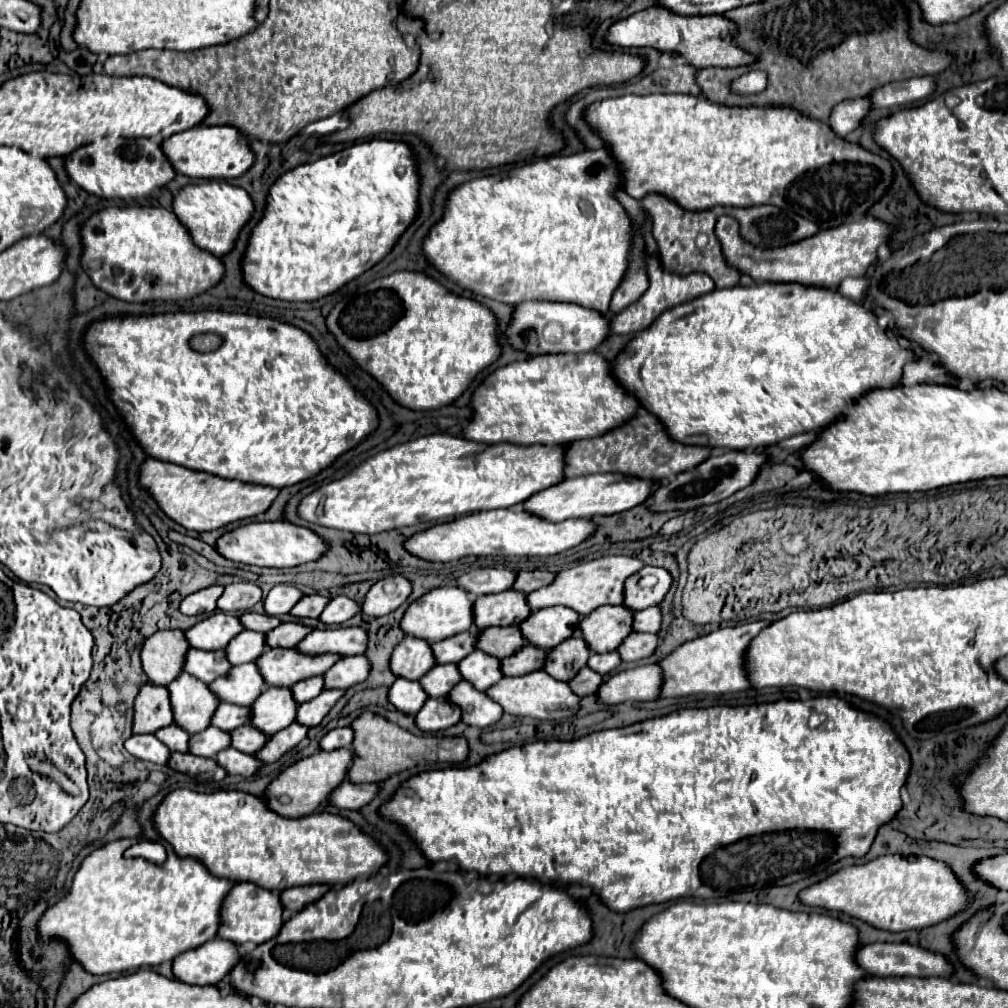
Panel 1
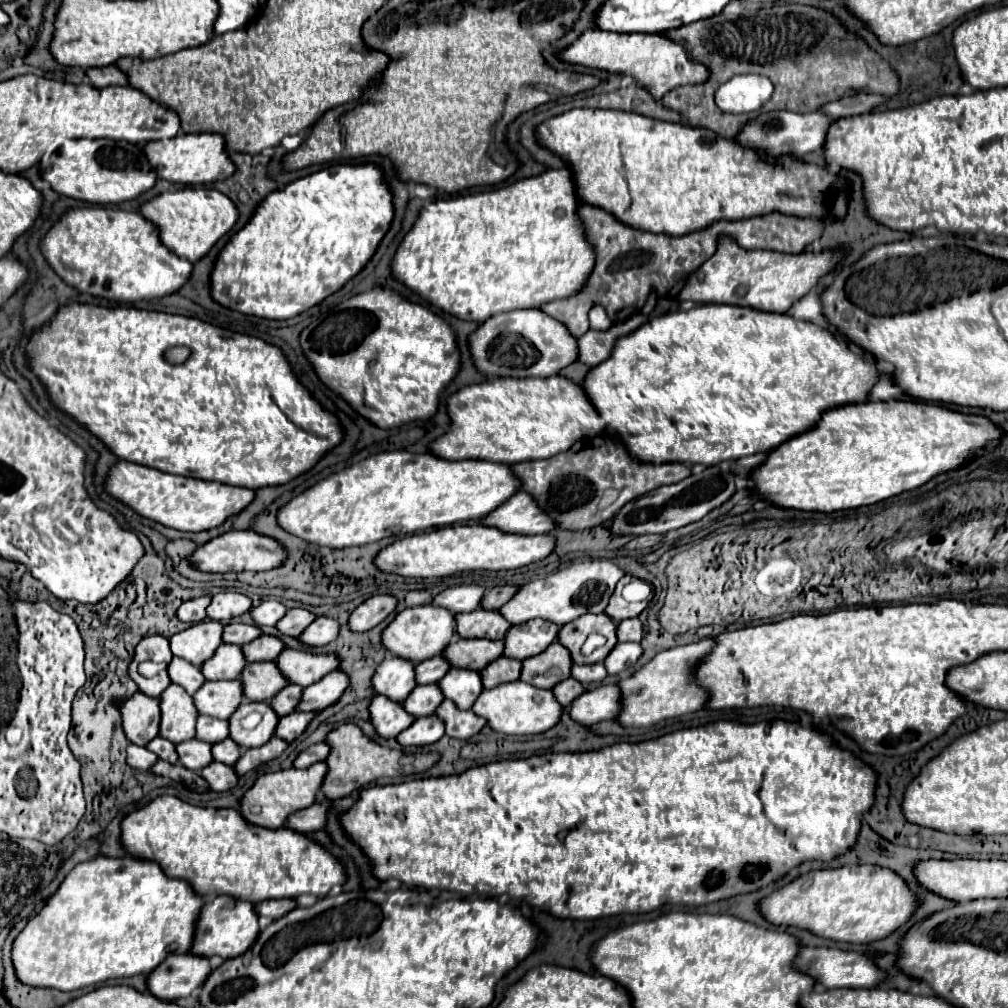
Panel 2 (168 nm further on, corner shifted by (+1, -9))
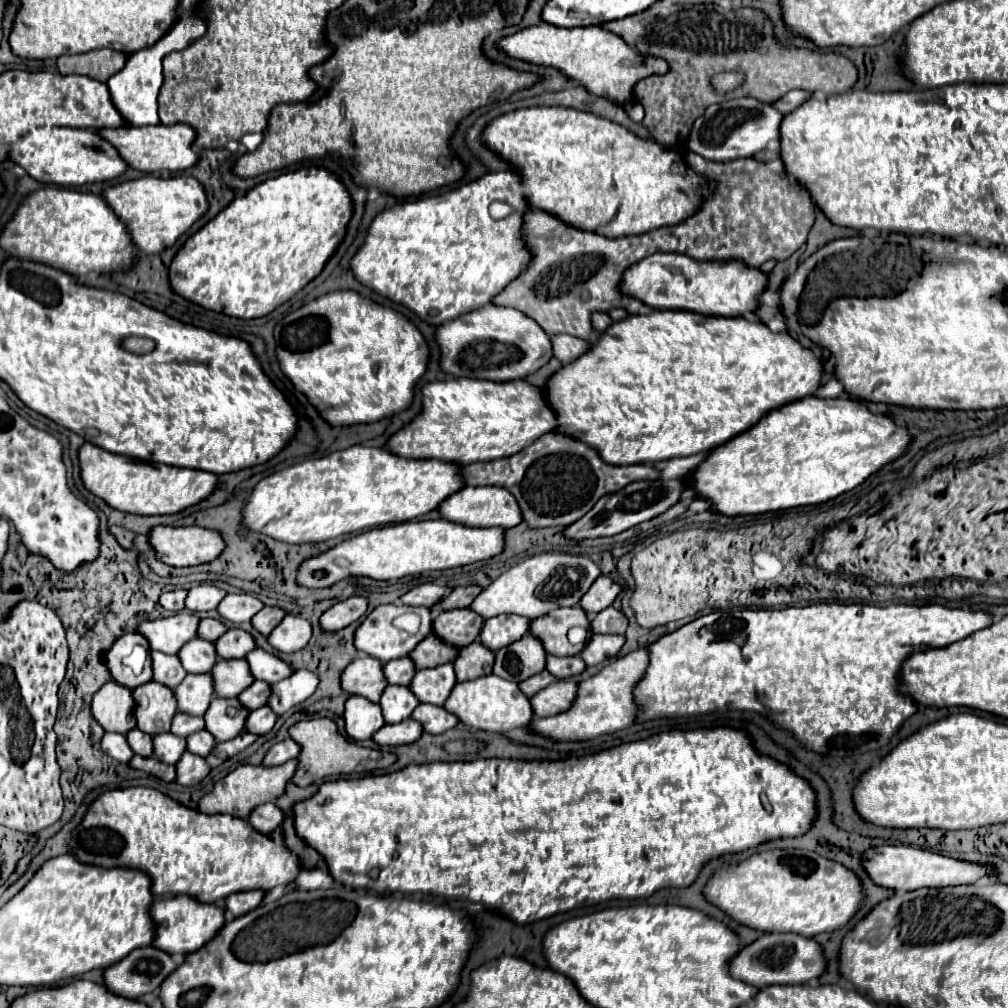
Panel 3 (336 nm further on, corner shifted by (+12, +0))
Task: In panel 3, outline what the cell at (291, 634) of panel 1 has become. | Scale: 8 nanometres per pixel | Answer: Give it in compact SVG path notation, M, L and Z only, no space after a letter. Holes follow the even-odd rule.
M227 630L215 640L215 652L221 658L245 658L255 648L251 634L243 630Z

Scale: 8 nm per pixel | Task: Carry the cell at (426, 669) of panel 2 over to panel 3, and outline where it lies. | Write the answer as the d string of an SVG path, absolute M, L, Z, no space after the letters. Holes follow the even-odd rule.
M399 658L395 662L387 662L383 666L383 674L385 674L389 684L407 686L411 682L411 678L415 676L415 666L409 658Z

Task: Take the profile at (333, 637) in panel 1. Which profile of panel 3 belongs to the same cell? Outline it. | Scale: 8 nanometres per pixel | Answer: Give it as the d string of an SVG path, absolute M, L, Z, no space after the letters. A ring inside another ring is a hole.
M251 650L251 654L247 654L247 664L249 664L249 670L251 670L251 676L255 680L263 680L263 682L279 682L287 676L291 676L291 668L279 660L277 656L265 652L265 650Z

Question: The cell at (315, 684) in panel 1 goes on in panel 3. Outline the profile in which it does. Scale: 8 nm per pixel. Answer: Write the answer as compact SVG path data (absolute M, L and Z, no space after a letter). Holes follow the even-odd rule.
M255 680L251 684L251 688L243 690L239 694L239 702L247 708L247 710L255 710L259 706L265 706L267 704L267 698L271 694L271 688L267 682L261 682L261 680Z

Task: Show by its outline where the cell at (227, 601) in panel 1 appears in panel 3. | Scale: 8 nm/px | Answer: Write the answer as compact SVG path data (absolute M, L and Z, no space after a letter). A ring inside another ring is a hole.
M199 584L193 586L185 598L185 608L191 612L201 612L201 610L215 610L217 604L223 600L227 592L213 586L213 584Z

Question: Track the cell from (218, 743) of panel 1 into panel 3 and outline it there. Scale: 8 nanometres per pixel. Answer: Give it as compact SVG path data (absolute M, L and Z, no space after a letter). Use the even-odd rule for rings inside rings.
M165 732L165 734L157 734L153 736L153 756L159 758L161 762L167 762L167 764L177 764L181 754L185 752L185 738L179 738L171 732Z

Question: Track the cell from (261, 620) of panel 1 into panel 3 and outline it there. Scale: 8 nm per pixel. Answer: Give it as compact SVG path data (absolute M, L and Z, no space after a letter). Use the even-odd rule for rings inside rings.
M205 618L199 622L199 630L197 630L197 636L203 638L203 640L209 640L209 642L215 642L227 628L219 622L219 620L213 620L213 618Z

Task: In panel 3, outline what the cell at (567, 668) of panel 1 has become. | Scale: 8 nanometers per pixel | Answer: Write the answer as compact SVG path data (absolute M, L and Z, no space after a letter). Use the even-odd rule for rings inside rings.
M525 634L517 642L503 646L495 652L493 674L509 682L521 682L543 670L545 658L547 652L543 644L535 636Z

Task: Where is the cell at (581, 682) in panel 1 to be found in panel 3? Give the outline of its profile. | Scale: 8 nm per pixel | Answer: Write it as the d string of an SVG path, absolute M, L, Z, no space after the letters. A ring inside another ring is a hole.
M541 670L539 674L535 674L535 676L519 682L519 690L523 690L523 694L527 694L527 698L531 698L535 692L547 688L547 686L553 684L553 682L555 682L555 676L549 674L547 670Z

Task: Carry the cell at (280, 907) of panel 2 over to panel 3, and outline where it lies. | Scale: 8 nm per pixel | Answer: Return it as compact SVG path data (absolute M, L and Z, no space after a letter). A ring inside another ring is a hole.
M249 890L249 892L243 892L243 894L231 894L231 896L225 898L225 904L223 904L225 912L233 914L233 916L247 914L261 904L263 894L265 894L263 890Z

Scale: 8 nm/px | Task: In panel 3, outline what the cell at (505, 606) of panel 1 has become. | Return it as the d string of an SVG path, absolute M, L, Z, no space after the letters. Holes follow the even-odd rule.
M471 608L441 612L433 620L433 632L437 634L437 638L441 638L445 644L453 648L463 648L471 644L479 636L481 626L483 626L483 618L471 612Z

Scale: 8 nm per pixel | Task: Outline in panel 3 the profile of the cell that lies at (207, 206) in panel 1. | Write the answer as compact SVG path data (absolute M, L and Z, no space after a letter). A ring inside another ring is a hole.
M143 176L137 180L127 180L103 190L103 200L127 226L127 234L139 252L159 254L173 246L181 234L185 234L205 212L207 198L203 186L191 176L155 178Z

